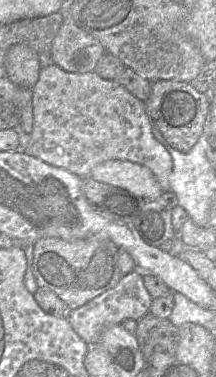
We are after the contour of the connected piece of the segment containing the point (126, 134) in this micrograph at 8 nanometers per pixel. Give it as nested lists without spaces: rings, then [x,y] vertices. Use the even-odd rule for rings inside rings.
[[[52,63],[52,64],[49,64],[49,65],[43,65],[43,67],[41,68],[40,74],[39,74],[39,79],[36,82],[36,84],[31,88],[31,90],[32,90],[32,105],[33,105],[33,128],[32,128],[32,131],[30,132],[30,139],[29,139],[29,142],[28,142],[27,146],[23,150],[17,150],[17,151],[23,151],[24,153],[26,153],[30,156],[38,158],[39,160],[43,161],[44,163],[47,163],[51,166],[55,166],[57,168],[65,169],[65,170],[67,170],[71,173],[74,173],[78,176],[80,176],[80,177],[90,177],[91,170],[97,164],[99,164],[101,162],[104,162],[104,161],[108,161],[108,160],[127,160],[127,161],[131,161],[131,162],[143,165],[143,166],[149,168],[152,171],[153,175],[155,176],[155,178],[156,178],[157,182],[159,183],[160,187],[163,189],[163,191],[169,190],[169,177],[171,175],[172,168],[173,168],[173,161],[172,161],[171,155],[157,140],[154,139],[154,137],[151,133],[152,124],[150,123],[149,118],[146,114],[144,102],[137,99],[126,88],[124,88],[122,85],[120,85],[117,81],[103,79],[98,74],[96,74],[94,71],[93,72],[88,72],[88,73],[70,73],[70,72],[67,72],[67,71],[61,69],[56,64]]]

